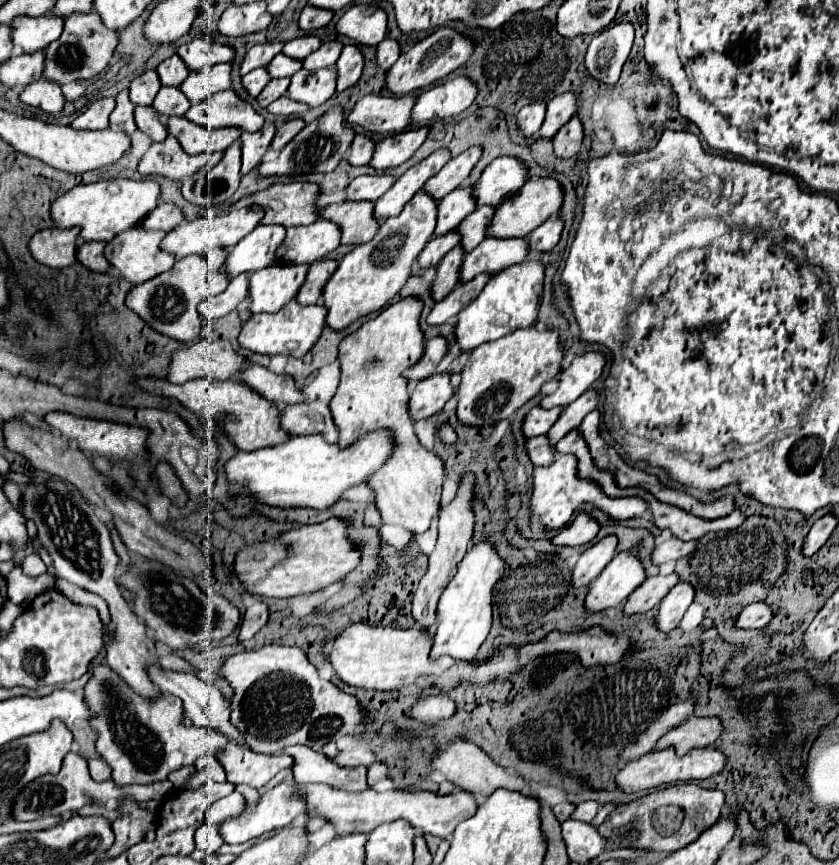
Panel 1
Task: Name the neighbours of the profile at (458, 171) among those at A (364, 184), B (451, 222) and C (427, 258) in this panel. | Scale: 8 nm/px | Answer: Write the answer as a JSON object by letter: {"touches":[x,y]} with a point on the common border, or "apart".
{"A":"apart","B":{"touches":[452,190]},"C":"apart"}

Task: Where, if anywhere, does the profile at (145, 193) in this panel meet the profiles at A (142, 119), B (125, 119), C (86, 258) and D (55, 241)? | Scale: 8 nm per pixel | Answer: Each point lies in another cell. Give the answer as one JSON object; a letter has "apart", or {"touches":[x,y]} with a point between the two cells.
{"A":"apart","B":"apart","C":{"touches":[94,239]},"D":{"touches":[70,227]}}

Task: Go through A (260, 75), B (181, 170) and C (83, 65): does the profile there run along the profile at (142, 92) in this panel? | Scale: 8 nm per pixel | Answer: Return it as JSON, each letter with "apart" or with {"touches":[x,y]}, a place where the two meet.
{"A":"apart","B":"apart","C":"apart"}

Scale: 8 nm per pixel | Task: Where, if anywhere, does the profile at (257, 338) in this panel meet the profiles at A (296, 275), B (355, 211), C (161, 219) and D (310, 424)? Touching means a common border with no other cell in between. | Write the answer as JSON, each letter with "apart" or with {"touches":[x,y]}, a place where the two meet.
{"A":{"touches":[275,311]},"B":"apart","C":"apart","D":"apart"}

